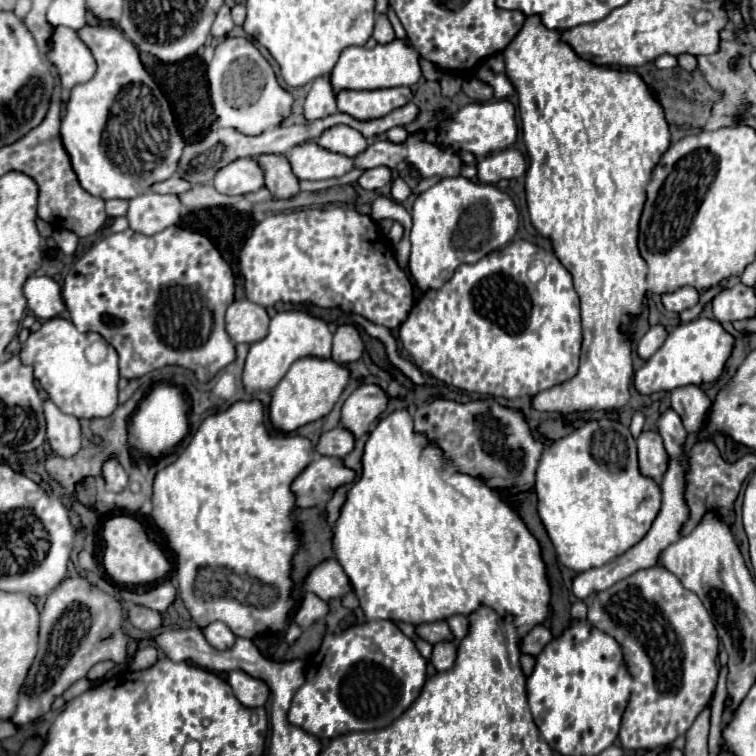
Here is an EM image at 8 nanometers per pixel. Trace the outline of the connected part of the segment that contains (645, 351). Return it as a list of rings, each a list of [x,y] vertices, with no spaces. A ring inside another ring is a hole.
[[[652,326],[652,328],[642,336],[642,340],[640,340],[638,346],[636,346],[638,358],[640,358],[640,360],[648,360],[648,358],[664,344],[664,340],[666,340],[666,330],[664,330],[664,326]]]

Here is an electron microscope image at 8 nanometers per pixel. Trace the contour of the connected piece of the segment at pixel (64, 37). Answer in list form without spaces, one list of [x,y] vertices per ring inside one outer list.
[[[54,28],[52,48],[46,52],[48,60],[56,64],[62,88],[70,92],[76,84],[90,80],[96,72],[96,60],[72,28]]]

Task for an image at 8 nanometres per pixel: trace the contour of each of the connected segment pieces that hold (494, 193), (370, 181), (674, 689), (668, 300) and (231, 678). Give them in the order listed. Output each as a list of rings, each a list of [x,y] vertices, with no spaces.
[[[462,176],[444,178],[436,186],[422,192],[412,208],[412,252],[410,274],[420,290],[440,288],[460,264],[474,264],[492,250],[512,240],[518,228],[518,212],[514,202],[492,184],[474,182]]]
[[[378,166],[378,168],[372,168],[372,170],[366,170],[360,178],[358,178],[358,184],[364,188],[364,190],[378,190],[386,184],[392,182],[392,170],[386,168],[386,166]]]
[[[644,568],[610,586],[606,592],[598,592],[588,608],[586,622],[594,624],[594,628],[606,632],[620,644],[626,668],[634,682],[620,724],[622,746],[628,750],[654,750],[672,744],[690,728],[700,710],[710,702],[718,680],[718,636],[700,598],[686,590],[666,568]]]
[[[684,286],[684,288],[680,288],[680,290],[672,292],[672,294],[662,296],[662,304],[670,312],[682,312],[686,308],[692,308],[692,306],[698,304],[698,300],[700,300],[700,294],[692,286]]]
[[[234,670],[228,674],[228,684],[234,688],[234,696],[238,696],[240,704],[246,704],[248,708],[264,706],[270,694],[270,688],[264,680],[252,678],[242,670]]]

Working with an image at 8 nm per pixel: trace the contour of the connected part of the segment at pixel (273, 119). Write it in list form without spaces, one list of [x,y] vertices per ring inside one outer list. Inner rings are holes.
[[[228,36],[216,46],[208,66],[208,82],[214,114],[224,128],[232,126],[242,134],[256,136],[270,126],[278,126],[290,114],[292,96],[280,88],[270,64],[248,38]]]

